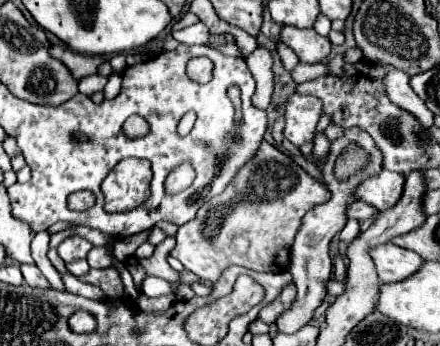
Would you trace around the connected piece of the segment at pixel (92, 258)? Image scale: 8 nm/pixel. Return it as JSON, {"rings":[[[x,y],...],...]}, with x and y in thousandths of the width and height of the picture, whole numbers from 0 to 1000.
{"rings":[[[209,714],[200,743],[195,743],[200,766],[214,777],[232,777],[232,772],[250,772],[250,743],[245,725],[236,714]]]}

